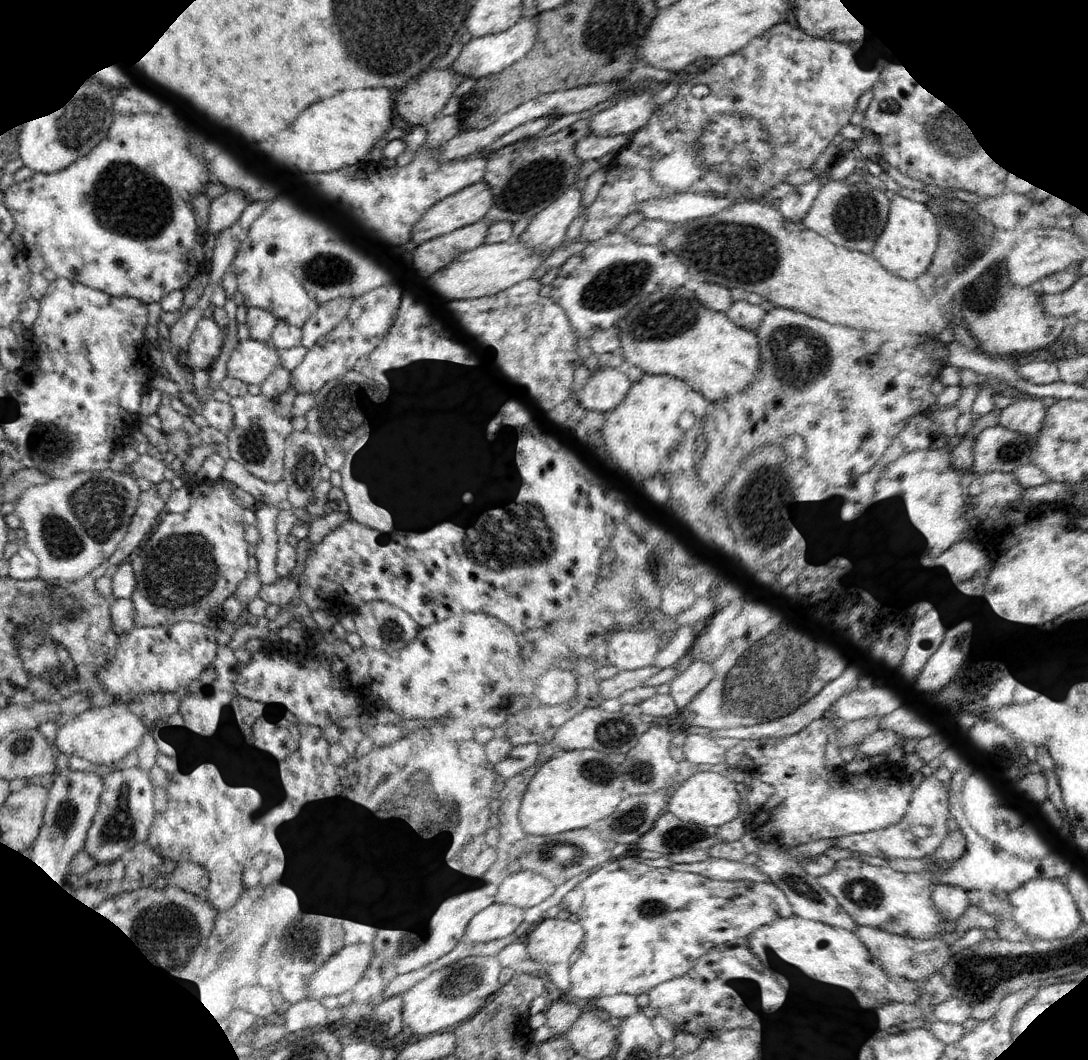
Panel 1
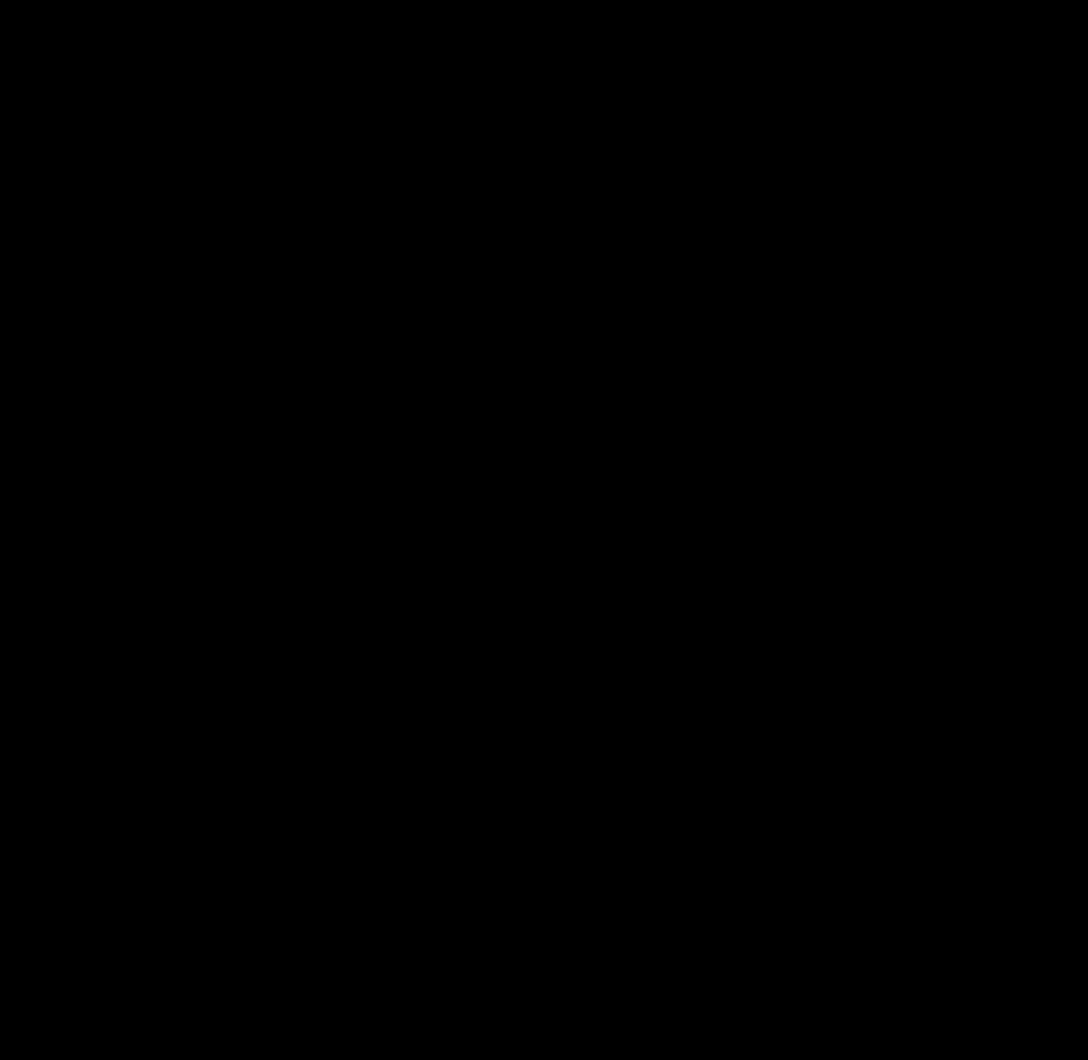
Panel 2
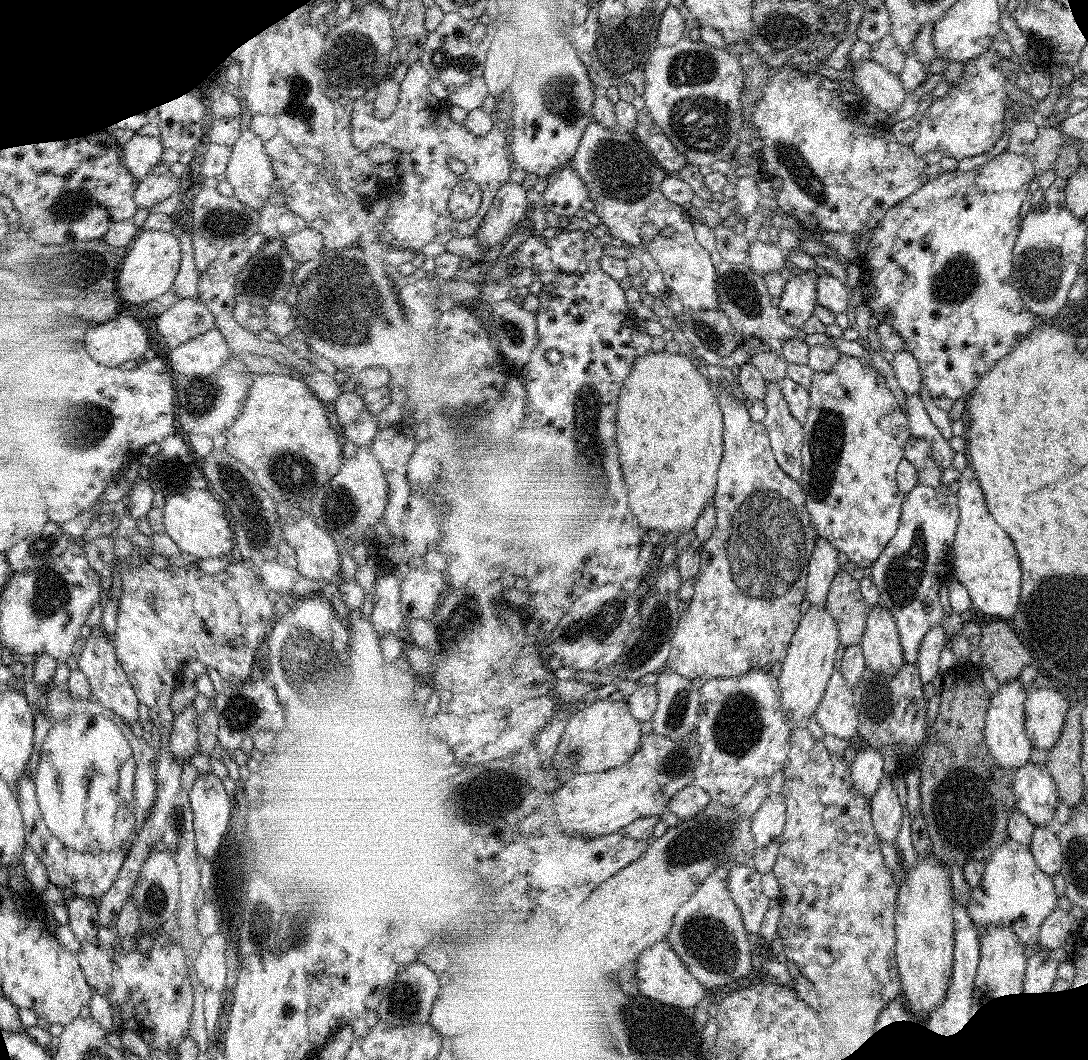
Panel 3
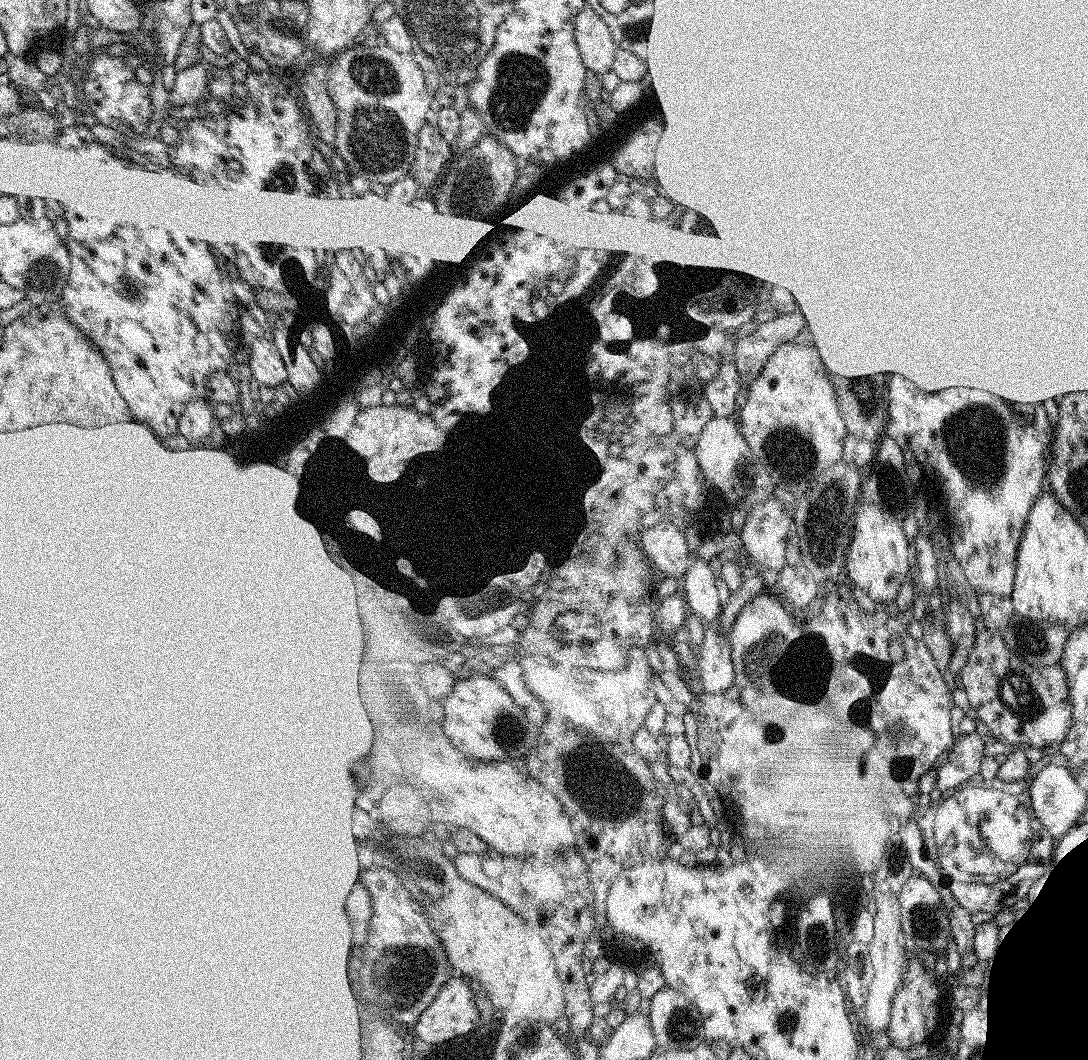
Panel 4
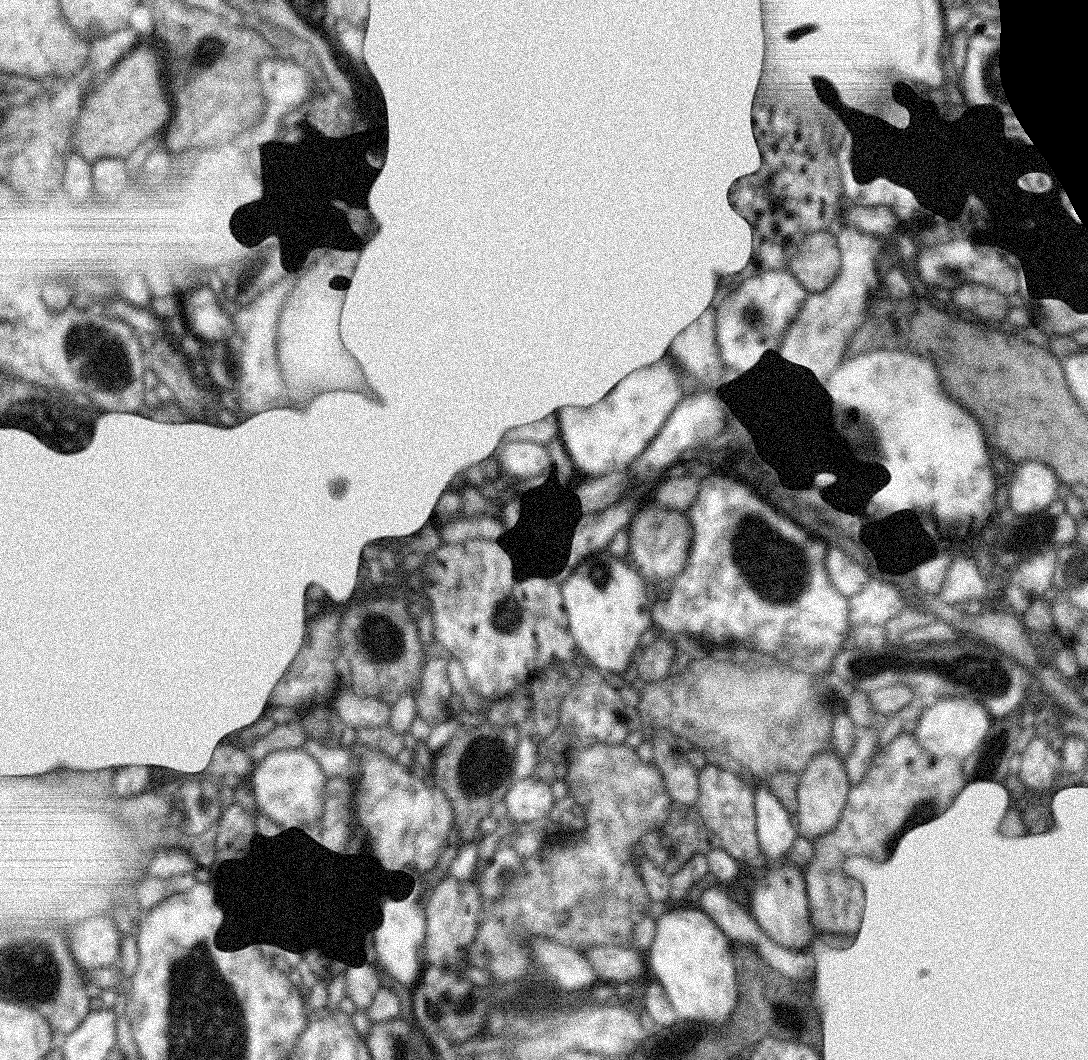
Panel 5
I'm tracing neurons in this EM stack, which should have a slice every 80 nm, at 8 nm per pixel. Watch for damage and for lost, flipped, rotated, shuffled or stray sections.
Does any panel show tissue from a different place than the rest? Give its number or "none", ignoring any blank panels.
5

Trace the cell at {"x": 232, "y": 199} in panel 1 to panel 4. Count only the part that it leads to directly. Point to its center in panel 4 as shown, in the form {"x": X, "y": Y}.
{"x": 194, "y": 419}

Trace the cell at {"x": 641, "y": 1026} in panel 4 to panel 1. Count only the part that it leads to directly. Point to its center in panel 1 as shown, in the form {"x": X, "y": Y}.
{"x": 1023, "y": 414}

